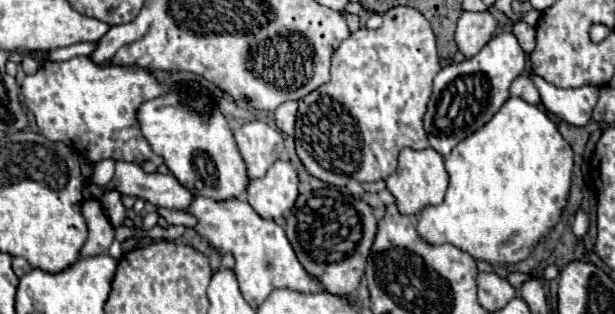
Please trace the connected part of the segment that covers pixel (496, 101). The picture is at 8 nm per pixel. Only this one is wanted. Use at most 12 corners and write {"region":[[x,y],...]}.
{"region":[[513,33],[443,67],[425,113],[443,157],[509,99],[525,69]]}

